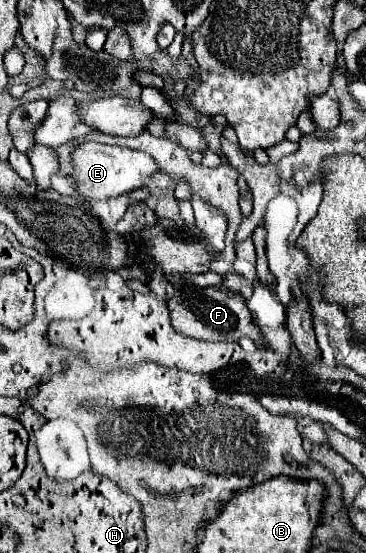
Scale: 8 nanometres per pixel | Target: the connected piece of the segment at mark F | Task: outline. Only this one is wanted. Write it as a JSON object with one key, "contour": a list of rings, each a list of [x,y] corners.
{"contour":[[[177,286],[169,298],[171,310],[171,324],[177,332],[201,340],[239,340],[243,336],[251,338],[253,342],[261,342],[263,336],[257,324],[251,318],[251,312],[245,304],[245,298],[239,294],[223,292],[217,288],[197,288],[197,286]]]}

